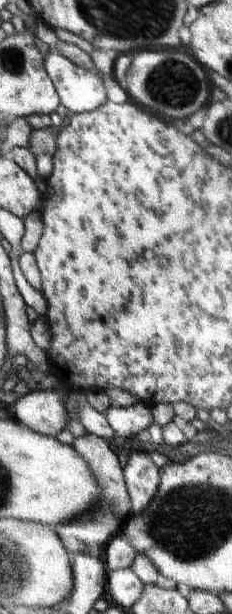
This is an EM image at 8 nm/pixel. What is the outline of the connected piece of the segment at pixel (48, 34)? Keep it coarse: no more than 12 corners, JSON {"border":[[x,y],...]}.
{"border":[[39,18],[35,36],[48,44],[44,70],[71,113],[107,101],[102,77],[57,48],[55,30]]}

